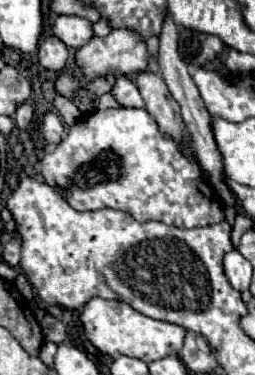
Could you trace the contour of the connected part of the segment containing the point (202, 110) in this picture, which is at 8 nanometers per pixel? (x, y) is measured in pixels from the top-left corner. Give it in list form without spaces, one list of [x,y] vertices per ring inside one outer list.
[[[166,16],[164,26],[162,26],[162,34],[160,34],[158,64],[160,64],[162,78],[164,78],[166,86],[170,88],[172,96],[178,100],[178,104],[180,104],[180,108],[182,108],[182,118],[184,118],[184,122],[186,122],[186,126],[188,126],[188,132],[192,134],[192,142],[196,144],[196,156],[198,156],[202,168],[204,168],[206,172],[210,172],[210,184],[212,184],[212,188],[216,190],[216,196],[218,196],[220,204],[224,204],[224,206],[234,206],[234,204],[236,204],[236,198],[228,192],[228,188],[224,188],[224,182],[222,182],[224,170],[222,170],[220,152],[218,152],[218,148],[216,148],[216,142],[214,142],[214,136],[212,136],[212,128],[210,128],[210,118],[212,118],[212,116],[210,116],[210,112],[206,110],[204,100],[200,98],[198,88],[196,88],[194,80],[192,80],[190,74],[188,74],[186,64],[184,64],[184,62],[180,60],[180,56],[178,56],[178,32],[176,32],[176,26],[174,26],[174,22],[172,22],[170,16]]]

